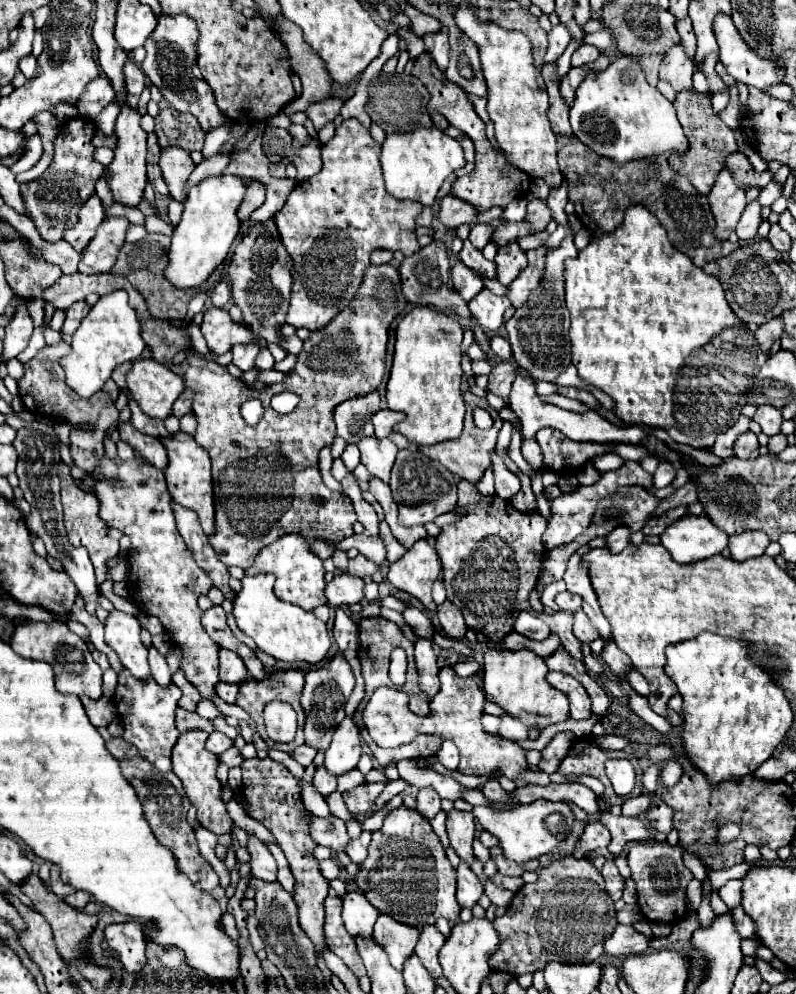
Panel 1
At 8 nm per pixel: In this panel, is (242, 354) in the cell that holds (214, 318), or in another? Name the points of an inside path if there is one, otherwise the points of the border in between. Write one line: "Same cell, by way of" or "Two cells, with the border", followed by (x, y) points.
Two cells, with the border (231, 352), (231, 349), (238, 344), (250, 345), (251, 343), (256, 343), (260, 347), (260, 349)

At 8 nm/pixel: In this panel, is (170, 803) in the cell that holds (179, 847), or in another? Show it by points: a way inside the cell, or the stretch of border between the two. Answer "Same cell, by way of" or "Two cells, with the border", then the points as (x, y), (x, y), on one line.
Same cell, by way of (175, 822)

